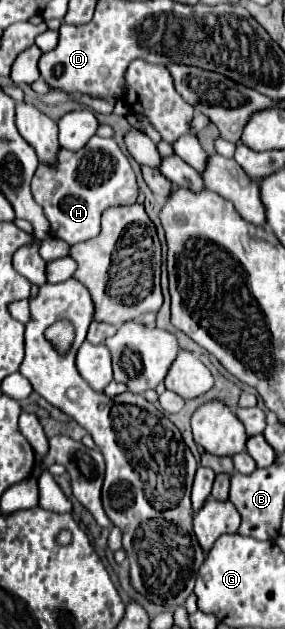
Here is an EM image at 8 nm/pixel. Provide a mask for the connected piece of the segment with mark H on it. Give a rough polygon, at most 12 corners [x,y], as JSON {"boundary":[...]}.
{"boundary":[[114,138],[62,148],[32,196],[50,234],[72,246],[138,184]]}

